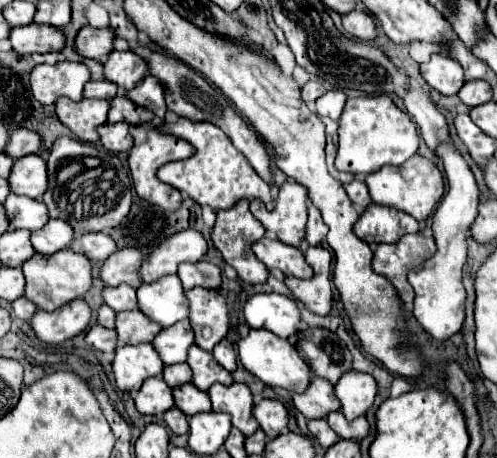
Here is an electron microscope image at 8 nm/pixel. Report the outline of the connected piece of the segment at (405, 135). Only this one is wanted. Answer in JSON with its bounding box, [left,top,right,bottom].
[336,97,418,173]

